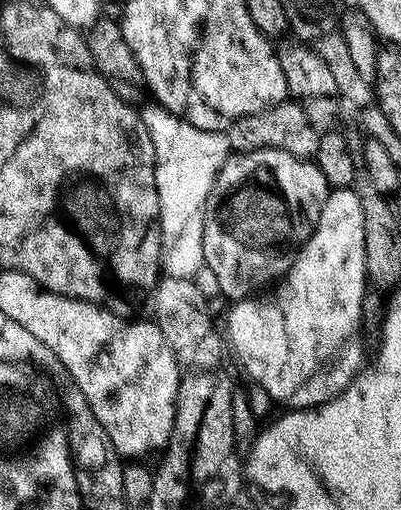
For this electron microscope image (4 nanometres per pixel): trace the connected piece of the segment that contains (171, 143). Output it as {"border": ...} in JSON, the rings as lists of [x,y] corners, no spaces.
{"border":[[[159,105],[143,108],[142,118],[154,141],[156,184],[160,202],[160,245],[162,271],[167,277],[190,279],[204,267],[202,233],[209,206],[208,194],[217,186],[216,174],[230,156],[227,134],[190,125],[179,115]]]}

